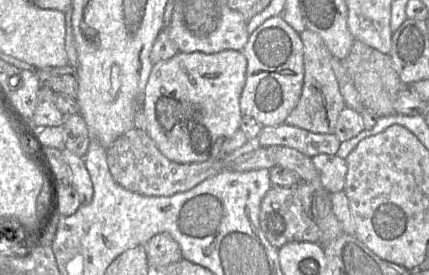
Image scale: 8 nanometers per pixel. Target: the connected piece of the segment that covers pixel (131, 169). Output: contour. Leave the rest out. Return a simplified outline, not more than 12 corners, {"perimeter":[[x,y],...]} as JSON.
{"perimeter":[[146,130],[106,149],[116,183],[159,197],[225,171],[276,166],[262,146],[240,157],[174,162]]}

